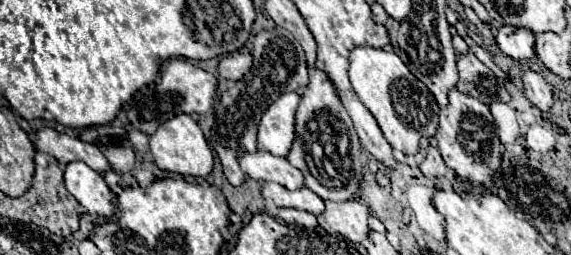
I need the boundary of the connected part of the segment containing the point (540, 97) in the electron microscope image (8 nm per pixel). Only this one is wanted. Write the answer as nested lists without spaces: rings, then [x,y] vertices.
[[[533,70],[523,72],[521,80],[523,80],[523,92],[531,100],[531,104],[547,114],[553,104],[553,92],[551,92],[549,84]]]

